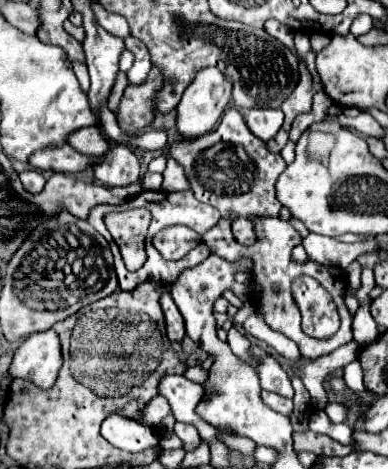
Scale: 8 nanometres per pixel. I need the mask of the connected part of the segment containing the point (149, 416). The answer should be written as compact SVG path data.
M155 396L149 402L147 410L143 410L143 420L145 420L145 424L159 424L169 414L171 414L171 406L169 406L167 398L165 396Z

